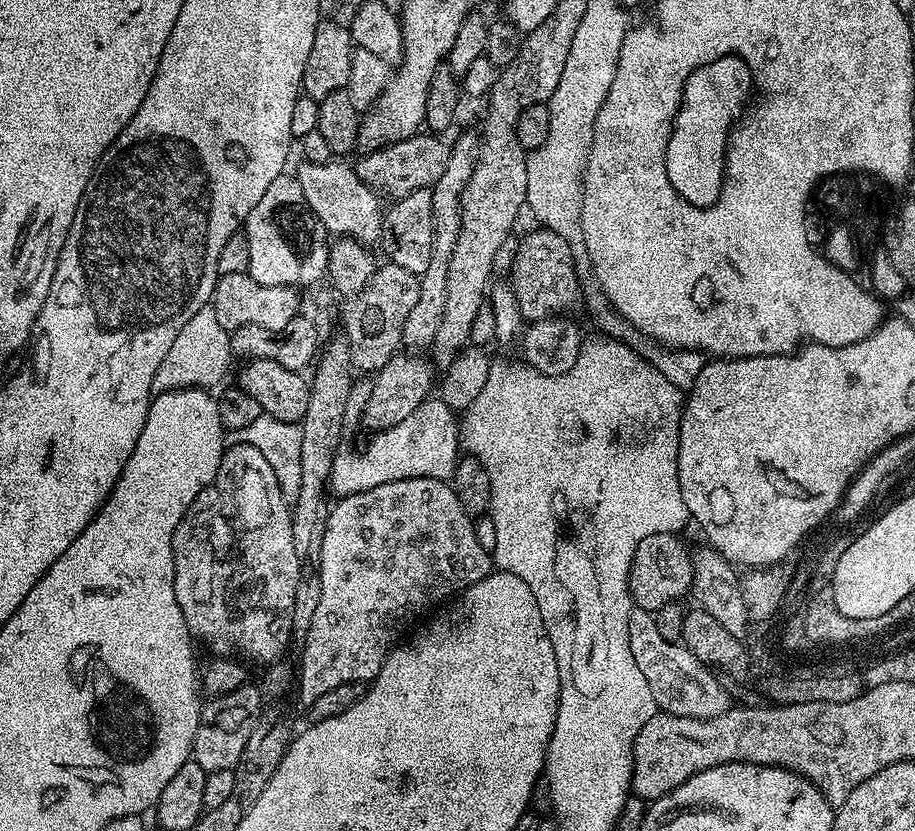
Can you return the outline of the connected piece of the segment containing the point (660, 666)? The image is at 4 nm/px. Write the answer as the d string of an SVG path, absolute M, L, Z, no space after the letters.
M684 645L679 650L670 650L670 656L668 652L660 654L656 662L652 660L648 664L652 666L642 666L640 670L647 693L661 713L674 717L714 718L731 708L731 698L723 690L719 677L694 654L690 654Z

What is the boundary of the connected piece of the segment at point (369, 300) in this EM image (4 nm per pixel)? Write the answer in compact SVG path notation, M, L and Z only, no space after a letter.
M384 262L377 267L374 278L358 295L351 297L343 305L344 332L343 339L349 344L353 369L369 374L379 372L392 356L401 351L404 339L406 318L410 318L410 310L418 303L420 297L420 277L410 274L410 270L402 270L402 266Z

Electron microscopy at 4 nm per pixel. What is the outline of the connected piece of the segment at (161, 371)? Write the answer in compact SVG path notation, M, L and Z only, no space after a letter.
M206 306L178 330L178 338L170 345L166 358L162 358L162 366L158 366L158 374L154 374L153 393L173 392L179 388L215 389L215 384L228 372L234 363L230 334L222 326L218 326L218 317L211 306Z

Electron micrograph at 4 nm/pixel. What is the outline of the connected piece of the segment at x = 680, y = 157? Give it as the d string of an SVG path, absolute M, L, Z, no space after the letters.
M735 54L715 57L711 62L689 71L666 154L666 174L670 178L670 186L674 186L683 200L693 199L692 188L723 188L728 137L740 117L745 115L744 103L748 100L748 91L751 93L753 88L748 67Z

